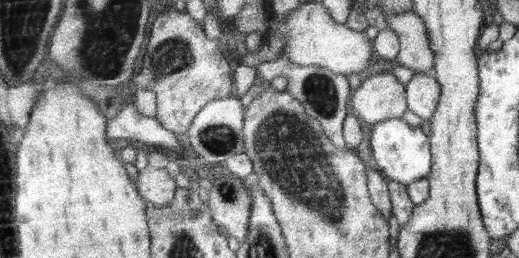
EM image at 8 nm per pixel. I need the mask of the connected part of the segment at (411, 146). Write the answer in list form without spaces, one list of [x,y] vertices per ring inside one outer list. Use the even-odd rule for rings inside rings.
[[[391,119],[372,126],[371,150],[374,166],[383,172],[388,180],[399,182],[408,189],[409,197],[416,205],[430,198],[428,179],[432,172],[432,144],[430,138],[419,127],[411,126],[403,119]]]

